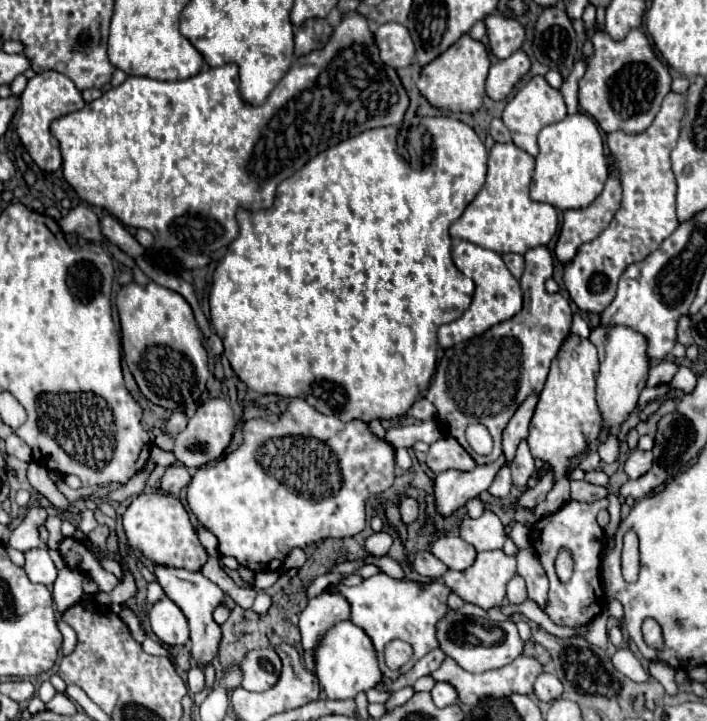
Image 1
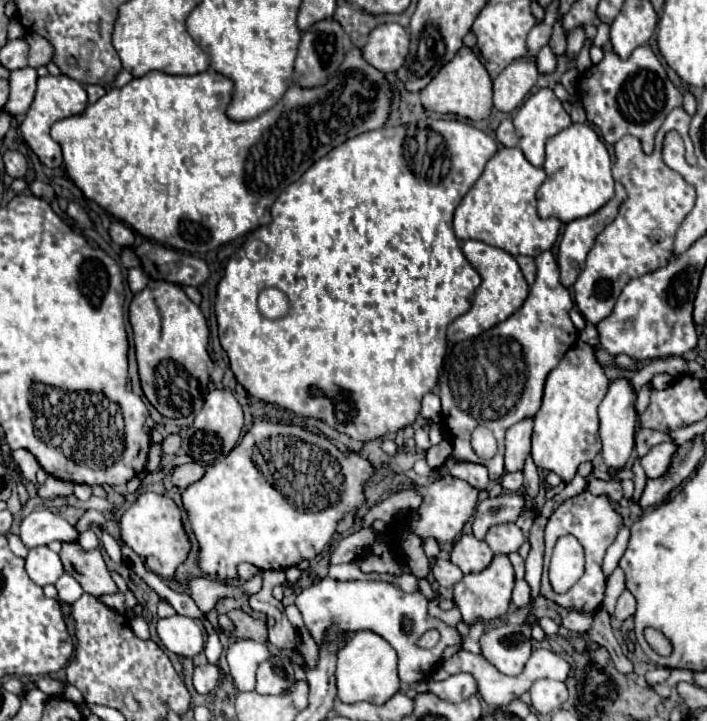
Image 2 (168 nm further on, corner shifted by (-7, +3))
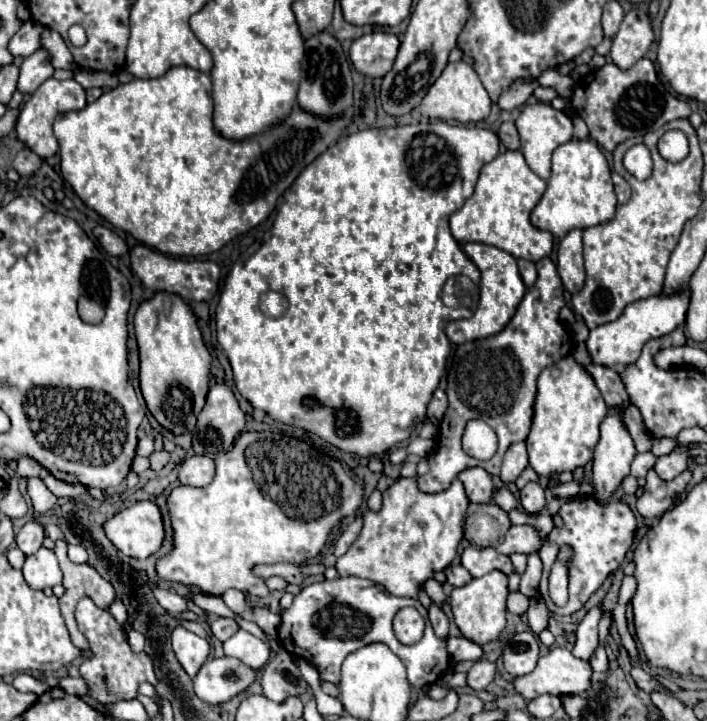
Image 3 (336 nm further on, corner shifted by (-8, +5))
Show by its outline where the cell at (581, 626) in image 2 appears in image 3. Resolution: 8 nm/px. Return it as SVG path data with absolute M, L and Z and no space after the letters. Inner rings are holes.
M595 606L595 608L589 610L587 616L579 622L577 632L575 632L577 640L575 640L575 646L573 646L573 656L575 656L575 658L589 660L591 654L595 652L595 648L599 646L599 632L597 632L599 618L601 618L601 608Z

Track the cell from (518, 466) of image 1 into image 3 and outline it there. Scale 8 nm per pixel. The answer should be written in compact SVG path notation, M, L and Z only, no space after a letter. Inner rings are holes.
M529 482L523 490L521 490L521 498L519 498L521 506L525 512L529 514L539 514L545 508L545 492L537 482Z

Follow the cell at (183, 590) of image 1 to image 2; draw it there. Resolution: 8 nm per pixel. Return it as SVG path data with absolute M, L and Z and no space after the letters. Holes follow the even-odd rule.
M256 574L252 580L246 580L242 584L228 584L224 580L216 580L210 576L196 576L186 582L186 594L196 602L198 608L208 612L210 608L216 608L218 600L252 594L258 592L260 586L262 586L260 574Z

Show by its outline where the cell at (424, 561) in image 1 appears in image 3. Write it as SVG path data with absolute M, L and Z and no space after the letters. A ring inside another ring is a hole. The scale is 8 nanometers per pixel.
M453 564L445 570L445 576L447 576L447 582L453 584L453 586L463 586L463 584L469 584L473 580L473 576L469 574L469 570L465 570L461 564Z

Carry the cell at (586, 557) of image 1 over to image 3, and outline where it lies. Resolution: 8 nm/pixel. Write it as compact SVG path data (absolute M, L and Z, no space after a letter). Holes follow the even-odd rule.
M593 496L589 498L577 498L575 502L567 502L559 508L559 516L563 518L563 526L561 528L553 528L549 532L549 536L545 538L543 548L539 550L541 562L543 562L543 576L541 576L541 584L539 584L539 594L545 600L547 608L551 614L559 614L559 616L567 616L577 612L587 600L589 596L599 590L599 586L605 582L605 578L617 570L621 566L621 562L625 560L627 550L633 544L633 534L635 534L635 516L631 512L631 508L619 500L609 502L609 506L601 506ZM563 546L569 546L573 550L571 554L571 562L567 564L567 574L569 574L569 604L559 608L551 602L549 598L549 572L553 562L559 556L559 550Z

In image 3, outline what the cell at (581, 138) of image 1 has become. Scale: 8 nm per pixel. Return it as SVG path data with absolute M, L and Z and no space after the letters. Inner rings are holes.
M571 140L553 152L553 172L547 190L531 212L531 224L537 230L549 230L563 238L567 232L603 224L615 216L615 192L607 160L593 140Z

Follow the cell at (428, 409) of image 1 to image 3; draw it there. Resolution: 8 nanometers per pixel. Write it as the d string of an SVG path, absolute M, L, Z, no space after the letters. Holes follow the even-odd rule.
M435 390L433 398L431 398L429 406L427 406L427 418L431 422L439 422L443 418L445 410L447 410L447 394L443 390Z

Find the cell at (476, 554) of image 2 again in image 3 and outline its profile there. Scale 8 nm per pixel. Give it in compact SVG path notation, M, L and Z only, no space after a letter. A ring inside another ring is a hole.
M467 546L461 554L461 564L471 572L471 576L479 578L493 570L501 570L505 576L511 576L513 564L507 556L499 554L495 548L473 548Z

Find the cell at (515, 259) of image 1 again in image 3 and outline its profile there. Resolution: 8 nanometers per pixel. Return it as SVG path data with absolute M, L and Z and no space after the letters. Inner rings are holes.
M517 260L517 264L519 264L519 274L521 274L521 278L523 278L523 284L525 284L527 288L531 288L531 286L535 284L535 280L537 280L535 264L529 262L529 260Z

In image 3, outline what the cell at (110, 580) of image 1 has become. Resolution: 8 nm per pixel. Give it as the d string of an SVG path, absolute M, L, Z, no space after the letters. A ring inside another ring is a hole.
M57 540L55 548L53 548L59 566L63 570L63 586L65 586L65 594L59 598L61 604L61 614L65 618L65 624L69 628L71 634L71 642L81 648L87 650L89 644L85 640L85 636L79 632L77 624L74 623L74 612L77 602L87 596L91 598L99 608L109 610L109 606L115 600L115 590L111 588L111 584L107 580L103 580L89 564L73 564L67 558L67 542L65 540Z

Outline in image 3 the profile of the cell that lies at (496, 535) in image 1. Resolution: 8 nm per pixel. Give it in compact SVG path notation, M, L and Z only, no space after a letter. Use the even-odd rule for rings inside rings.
M521 524L521 526L511 526L507 536L505 536L505 542L497 546L497 550L505 556L509 554L515 554L515 552L521 552L525 556L537 552L539 548L543 546L543 538L539 536L537 528L529 526L529 524Z

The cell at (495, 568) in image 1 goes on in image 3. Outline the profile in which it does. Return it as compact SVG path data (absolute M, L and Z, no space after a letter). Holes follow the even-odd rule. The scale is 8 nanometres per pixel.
M499 570L489 572L481 578L473 578L469 584L461 586L461 588L453 588L449 602L453 608L453 616L455 616L455 624L461 630L461 634L483 646L487 642L493 642L499 638L499 634L505 628L505 614L507 614L507 576Z

